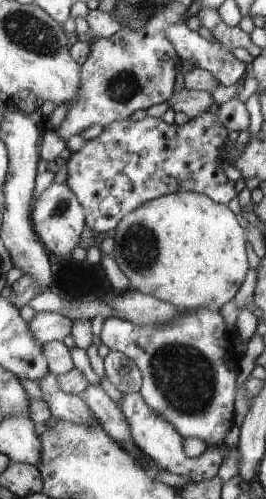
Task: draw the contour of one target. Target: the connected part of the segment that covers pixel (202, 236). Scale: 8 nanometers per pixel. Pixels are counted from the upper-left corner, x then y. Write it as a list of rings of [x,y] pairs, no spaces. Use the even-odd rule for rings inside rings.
[[[175,191],[145,203],[129,214],[114,231],[111,256],[132,289],[186,310],[210,308],[220,311],[231,303],[248,275],[246,230],[224,204],[196,192]]]

